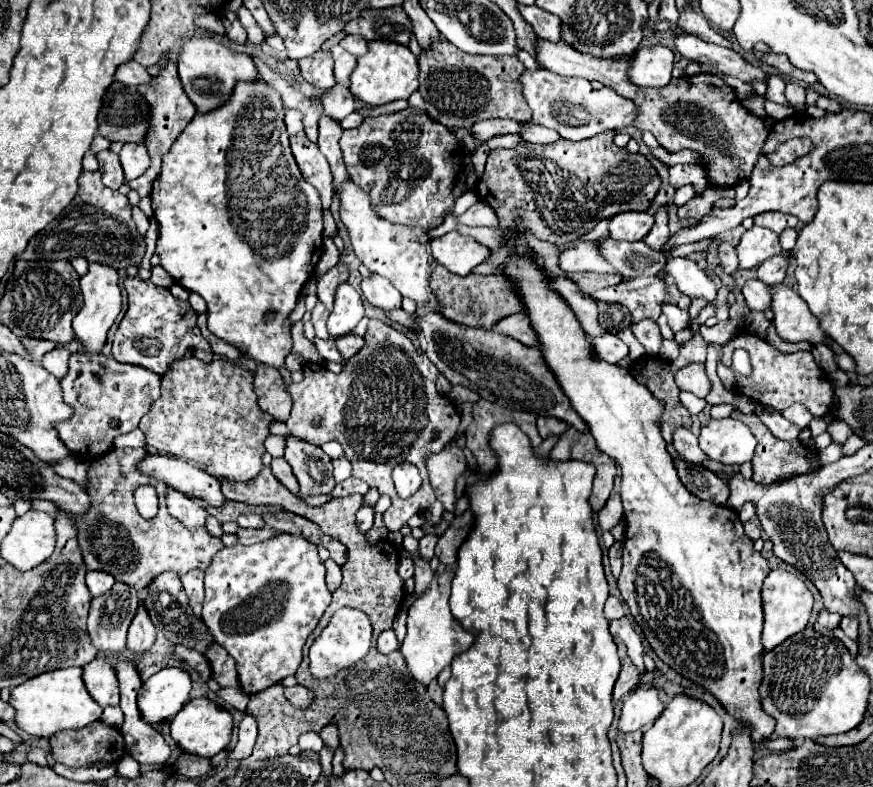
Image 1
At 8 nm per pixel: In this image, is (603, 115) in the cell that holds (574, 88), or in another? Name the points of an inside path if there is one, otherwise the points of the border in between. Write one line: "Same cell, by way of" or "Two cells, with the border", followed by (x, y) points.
Same cell, by way of (589, 102)

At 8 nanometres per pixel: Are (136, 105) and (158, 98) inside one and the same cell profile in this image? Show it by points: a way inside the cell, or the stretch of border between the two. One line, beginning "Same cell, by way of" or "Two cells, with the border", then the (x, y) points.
Two cells, with the border (138, 88), (139, 92), (143, 93), (146, 101), (151, 105), (152, 110), (151, 130), (148, 131), (145, 144)

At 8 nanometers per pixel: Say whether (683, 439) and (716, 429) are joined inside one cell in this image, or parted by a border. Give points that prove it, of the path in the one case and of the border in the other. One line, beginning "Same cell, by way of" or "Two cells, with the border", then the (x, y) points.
Two cells, with the border (697, 435), (700, 449), (702, 449), (702, 451), (704, 451), (704, 453), (706, 453), (706, 455), (709, 458)

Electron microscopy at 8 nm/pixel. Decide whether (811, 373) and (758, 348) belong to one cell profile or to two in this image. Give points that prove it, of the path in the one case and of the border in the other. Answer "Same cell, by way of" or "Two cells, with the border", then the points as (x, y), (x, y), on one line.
Same cell, by way of (780, 373)

